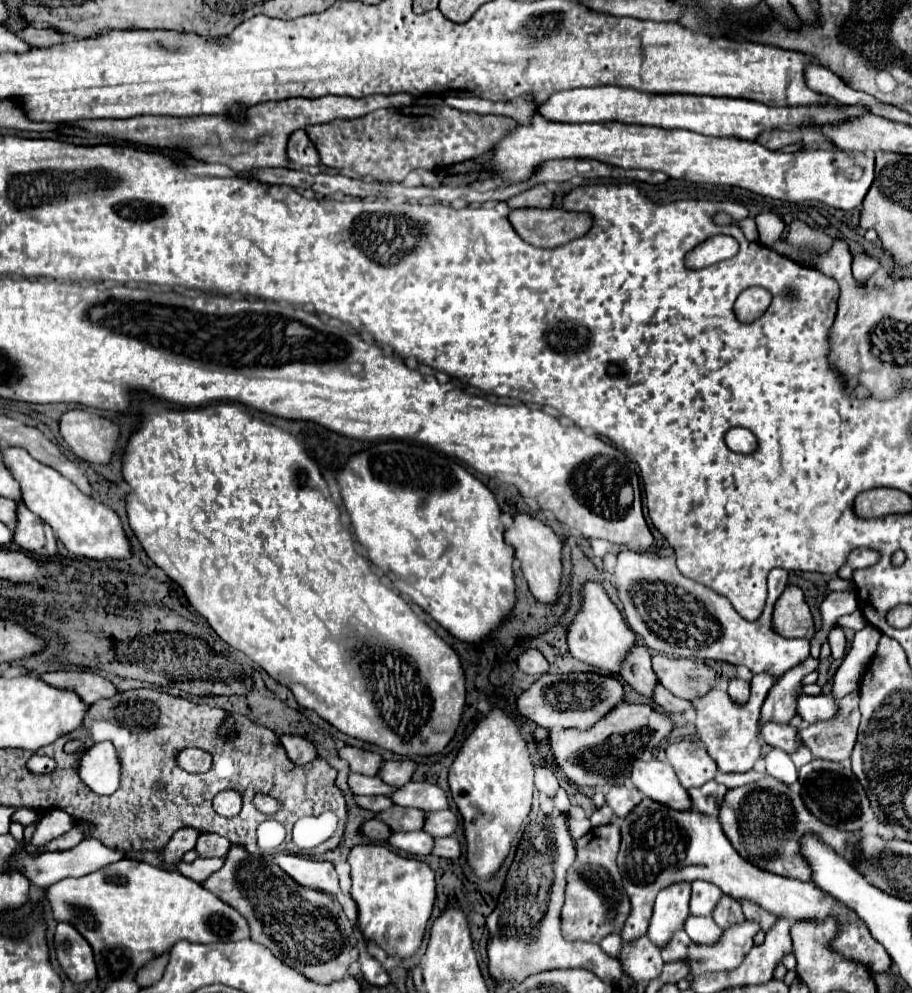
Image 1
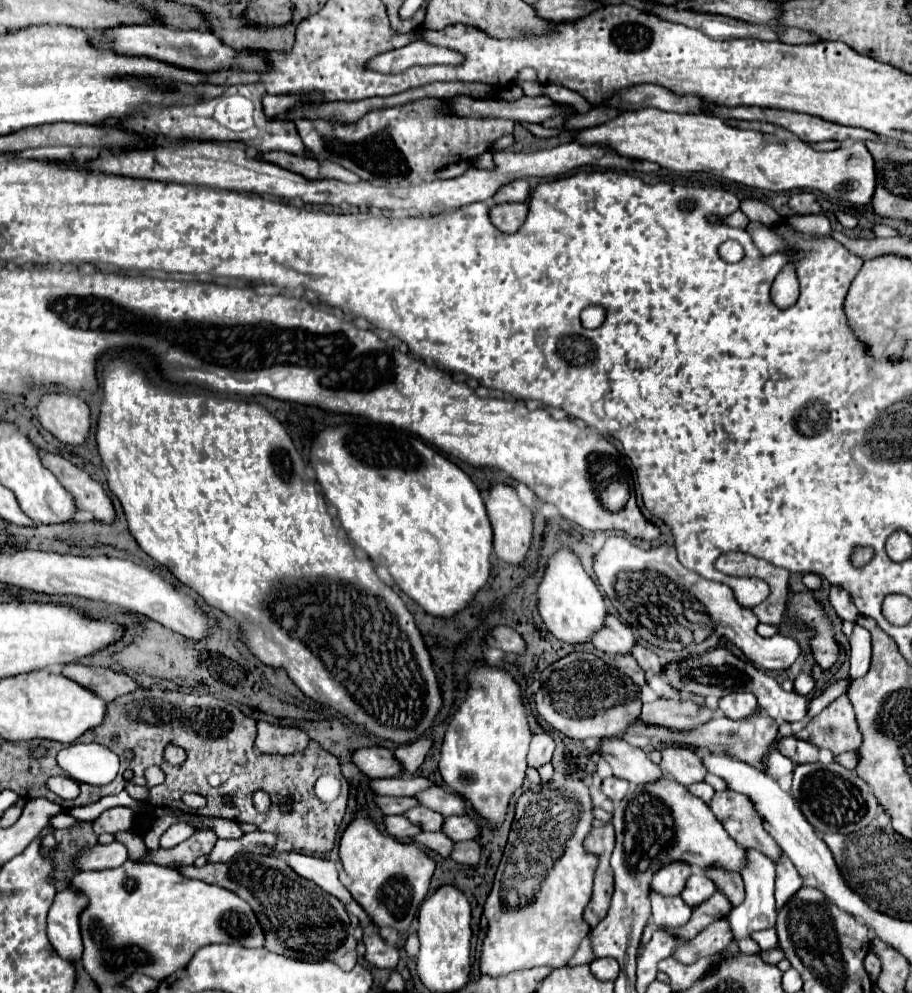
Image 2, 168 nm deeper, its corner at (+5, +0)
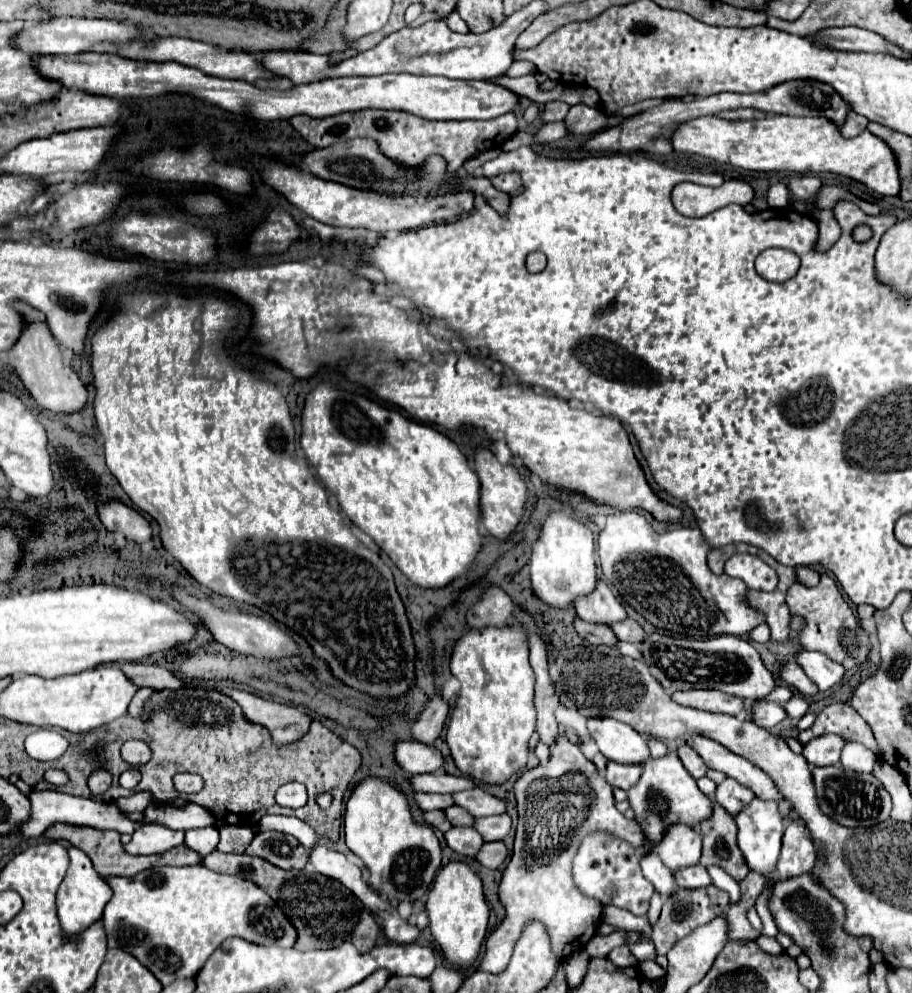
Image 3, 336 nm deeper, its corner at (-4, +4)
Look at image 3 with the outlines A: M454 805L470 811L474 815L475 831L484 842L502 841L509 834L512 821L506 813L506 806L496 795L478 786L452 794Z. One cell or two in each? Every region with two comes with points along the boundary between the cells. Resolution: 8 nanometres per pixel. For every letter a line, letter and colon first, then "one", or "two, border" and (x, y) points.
A: two, border (505, 813), (489, 815), (474, 818)

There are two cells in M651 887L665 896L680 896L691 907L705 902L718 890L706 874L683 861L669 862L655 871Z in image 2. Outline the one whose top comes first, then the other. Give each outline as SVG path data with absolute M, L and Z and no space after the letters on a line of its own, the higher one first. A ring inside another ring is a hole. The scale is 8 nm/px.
M669 862L655 871L651 887L665 896L680 896L687 879L695 872L696 868L687 862Z
M697 871L687 879L680 897L687 906L693 907L698 906L701 902L705 902L717 890L714 882L707 878L706 874Z

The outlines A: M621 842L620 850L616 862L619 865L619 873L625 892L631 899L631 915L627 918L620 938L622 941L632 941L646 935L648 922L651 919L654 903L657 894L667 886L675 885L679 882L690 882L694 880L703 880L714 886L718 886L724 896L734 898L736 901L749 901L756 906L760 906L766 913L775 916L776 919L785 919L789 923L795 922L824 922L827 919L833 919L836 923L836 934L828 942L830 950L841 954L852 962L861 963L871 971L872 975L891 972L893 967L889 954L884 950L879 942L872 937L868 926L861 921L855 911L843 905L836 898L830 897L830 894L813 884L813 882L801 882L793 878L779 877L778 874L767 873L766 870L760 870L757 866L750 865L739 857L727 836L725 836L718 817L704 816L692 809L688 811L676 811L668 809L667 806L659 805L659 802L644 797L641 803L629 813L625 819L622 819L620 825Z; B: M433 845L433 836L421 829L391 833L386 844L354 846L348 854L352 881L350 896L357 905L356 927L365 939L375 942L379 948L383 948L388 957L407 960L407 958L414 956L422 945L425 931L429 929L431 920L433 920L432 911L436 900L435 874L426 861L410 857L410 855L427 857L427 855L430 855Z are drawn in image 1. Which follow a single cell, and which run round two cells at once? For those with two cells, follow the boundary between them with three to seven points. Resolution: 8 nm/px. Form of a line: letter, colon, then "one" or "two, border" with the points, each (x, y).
A: one
B: two, border (386, 844), (400, 853), (409, 856)

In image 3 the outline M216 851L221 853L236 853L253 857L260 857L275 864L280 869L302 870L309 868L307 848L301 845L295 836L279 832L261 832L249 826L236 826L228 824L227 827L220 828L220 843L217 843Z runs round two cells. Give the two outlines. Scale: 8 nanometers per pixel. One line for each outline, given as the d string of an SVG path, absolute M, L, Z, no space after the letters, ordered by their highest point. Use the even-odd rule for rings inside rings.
M228 824L220 828L220 843L216 851L221 853L236 853L244 855L244 850L249 846L257 830L249 826L236 826Z
M257 831L244 855L260 857L280 869L302 870L309 868L307 848L295 836L279 831Z

